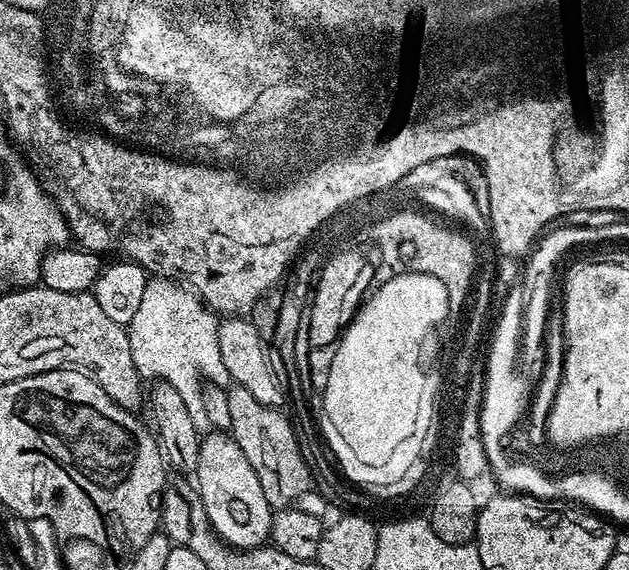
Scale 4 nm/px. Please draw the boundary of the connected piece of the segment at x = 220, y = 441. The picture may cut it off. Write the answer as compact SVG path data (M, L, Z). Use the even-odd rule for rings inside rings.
M212 431L200 443L198 463L194 472L194 484L200 490L200 498L206 507L206 515L214 531L226 544L236 549L261 548L272 536L274 512L250 467L250 459L242 455L242 447L227 432Z

